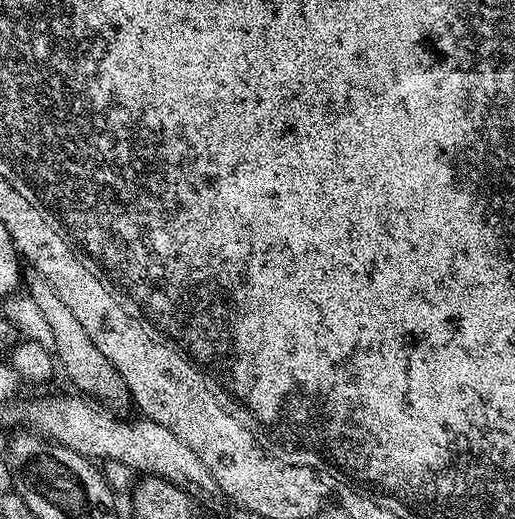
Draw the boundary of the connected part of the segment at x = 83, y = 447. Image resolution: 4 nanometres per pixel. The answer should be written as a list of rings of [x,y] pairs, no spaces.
[[[72,395],[29,401],[23,408],[23,420],[31,427],[28,429],[92,461],[113,459],[123,462],[132,473],[159,476],[169,483],[176,483],[179,488],[192,491],[200,501],[220,499],[221,493],[213,474],[209,474],[205,462],[201,462],[201,458],[197,458],[197,454],[193,454],[177,434],[146,418],[138,418],[132,424],[127,420],[119,421],[94,408],[95,404],[90,399]]]

